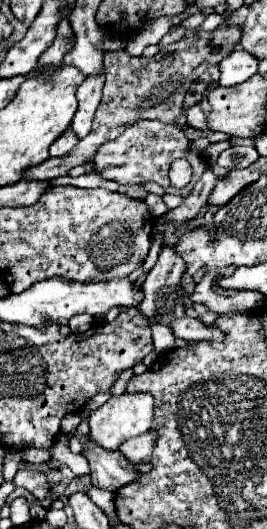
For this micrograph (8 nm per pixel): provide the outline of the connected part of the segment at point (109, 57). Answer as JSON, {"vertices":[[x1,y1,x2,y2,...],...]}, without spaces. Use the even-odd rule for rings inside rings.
{"vertices":[[224,27,206,33,200,29,188,29,184,39,164,47,158,55,152,59,146,57,134,57,120,51,108,51,104,57,106,67,106,83,104,83,104,95,102,103,96,111,96,119,92,123,92,131,78,141,78,145,62,157,50,157,48,161,32,167,26,171,24,179,38,179,48,181,66,175,72,167,84,165,92,161,98,147,106,141,116,139,124,129,128,129,138,119,156,119,164,125,174,125,176,119,182,113,184,107,184,95,192,81,196,81,202,73,208,71,208,63,220,63,228,53,234,51,234,47,240,41,240,29,238,27]]}

